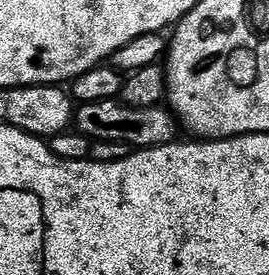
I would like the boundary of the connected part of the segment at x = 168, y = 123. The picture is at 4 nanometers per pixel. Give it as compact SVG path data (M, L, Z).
M114 99L82 104L75 113L75 129L94 143L119 143L122 147L136 151L174 144L178 140L179 122L168 108L161 105L131 107Z

